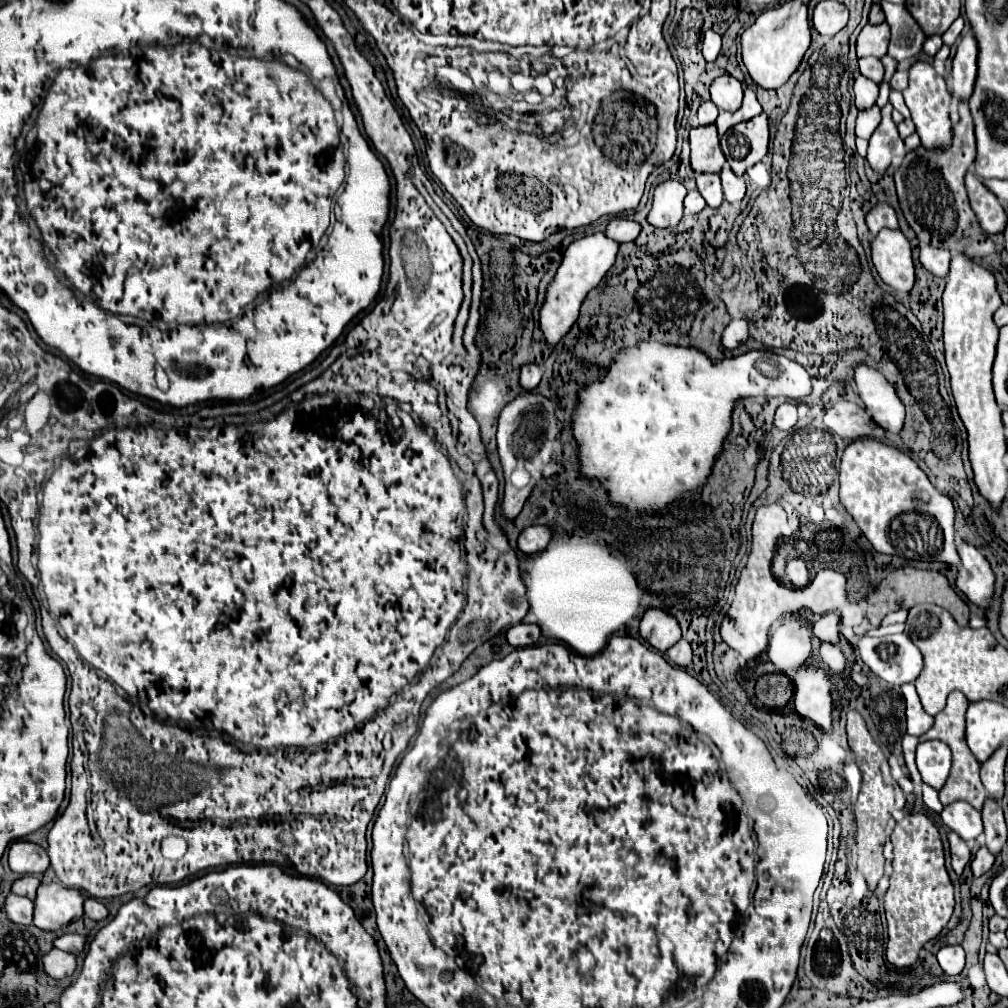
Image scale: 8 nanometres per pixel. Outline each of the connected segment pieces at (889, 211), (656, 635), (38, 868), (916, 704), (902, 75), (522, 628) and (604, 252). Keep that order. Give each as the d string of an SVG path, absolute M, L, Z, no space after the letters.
M878 203L876 207L872 207L868 213L866 213L866 225L870 229L872 235L876 235L880 229L884 227L890 227L890 229L896 229L898 227L898 221L896 221L896 213L894 209L888 205L888 203Z
M652 607L652 609L646 609L640 621L640 635L654 649L664 653L668 647L672 647L680 639L680 625L670 611Z
M14 841L8 849L10 869L18 875L38 875L50 867L46 849L30 841Z
M914 683L902 685L902 695L906 699L906 727L910 735L922 735L932 727L932 717L922 709L920 697L916 693Z
M896 71L894 77L890 79L890 89L904 91L906 85L908 85L908 71Z
M518 623L514 627L508 629L506 633L506 639L512 647L528 647L528 645L534 645L538 643L542 631L538 625L528 625L528 623Z
M604 231L586 235L586 237L570 243L570 247L564 253L562 265L558 267L556 279L554 279L554 283L550 283L550 287L546 291L546 301L540 309L540 327L550 345L556 345L568 333L568 329L576 323L582 301L606 277L610 267L616 263L618 251L620 251L620 243L610 241L610 237Z

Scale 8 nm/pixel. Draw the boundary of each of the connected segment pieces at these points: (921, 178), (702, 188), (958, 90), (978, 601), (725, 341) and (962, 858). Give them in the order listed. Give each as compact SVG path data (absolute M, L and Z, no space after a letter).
M962 103L960 121L952 127L952 145L946 149L924 149L920 145L908 151L902 165L894 171L894 181L902 213L920 243L982 259L984 255L994 253L994 243L978 227L976 215L968 205L968 195L964 189L964 175L968 173L974 159L974 125L968 111L968 103Z
M698 173L696 175L696 185L698 185L698 191L702 193L706 205L720 207L720 203L724 201L724 193L722 193L722 185L720 185L718 175L714 175L714 173Z
M966 33L956 49L952 61L952 81L954 81L954 97L958 101L968 101L972 95L972 87L976 81L976 57L978 47L972 33Z
M960 543L958 547L960 559L962 559L962 567L958 571L958 579L956 579L956 587L980 609L990 609L992 601L994 601L994 583L996 577L988 565L988 561L984 559L984 555L966 543Z
M744 319L730 321L722 333L722 345L728 351L734 351L742 341L748 339L748 323Z
M954 831L948 833L948 843L950 843L950 855L952 855L952 869L958 875L962 875L966 863L972 859L972 853L970 853L968 845Z

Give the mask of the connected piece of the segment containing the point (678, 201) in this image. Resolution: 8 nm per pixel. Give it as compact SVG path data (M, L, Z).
M666 179L654 189L654 203L648 221L656 227L676 227L682 219L682 201L686 187L678 179Z

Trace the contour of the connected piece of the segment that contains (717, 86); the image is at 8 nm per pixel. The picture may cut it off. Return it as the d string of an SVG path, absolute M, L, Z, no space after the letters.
M722 75L710 85L710 95L718 109L736 111L742 103L742 83L730 75Z

